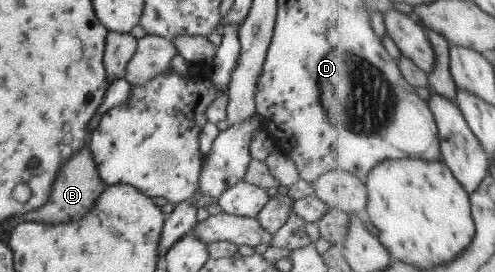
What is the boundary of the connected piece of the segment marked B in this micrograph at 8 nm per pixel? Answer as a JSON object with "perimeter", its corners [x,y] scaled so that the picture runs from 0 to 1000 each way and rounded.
{"perimeter":[[[170,537],[166,551],[158,551],[154,566],[145,566],[117,625],[113,662],[105,676],[105,713],[97,721],[93,750],[85,750],[81,765],[81,816],[97,816],[97,824],[133,824],[141,809],[158,809],[166,801],[174,779],[182,779],[182,765],[190,757],[194,728],[202,721],[202,706],[210,699],[216,676],[210,676],[198,654],[198,632],[190,618],[186,574],[178,559],[178,544]]]}

